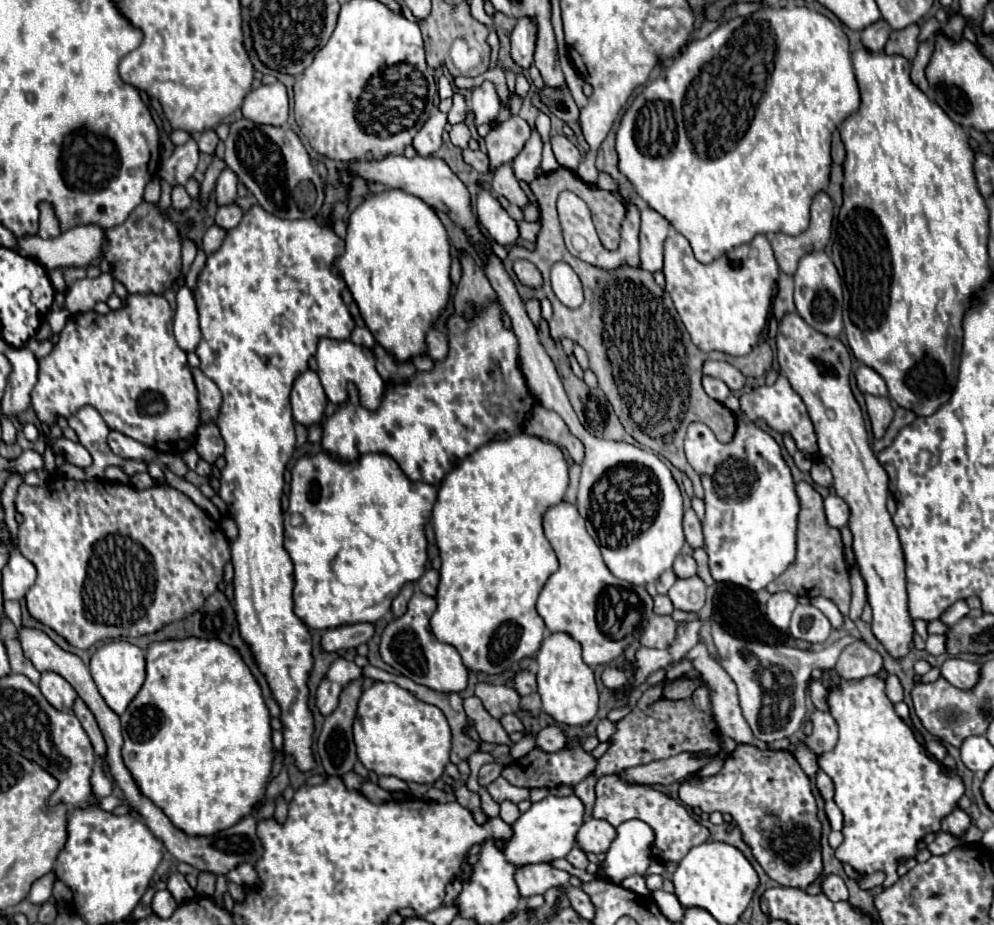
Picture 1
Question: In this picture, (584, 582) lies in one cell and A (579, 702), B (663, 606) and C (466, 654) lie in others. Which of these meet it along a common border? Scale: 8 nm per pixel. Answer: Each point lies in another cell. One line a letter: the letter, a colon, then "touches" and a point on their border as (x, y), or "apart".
A: touches (575, 641)
B: touches (653, 604)
C: touches (557, 563)

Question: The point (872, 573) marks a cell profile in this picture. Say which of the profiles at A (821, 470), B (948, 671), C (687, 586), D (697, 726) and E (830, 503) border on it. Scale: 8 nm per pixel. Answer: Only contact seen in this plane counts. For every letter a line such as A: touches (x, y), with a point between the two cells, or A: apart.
A: touches (830, 471)
B: apart
C: apart
D: apart
E: touches (844, 502)

